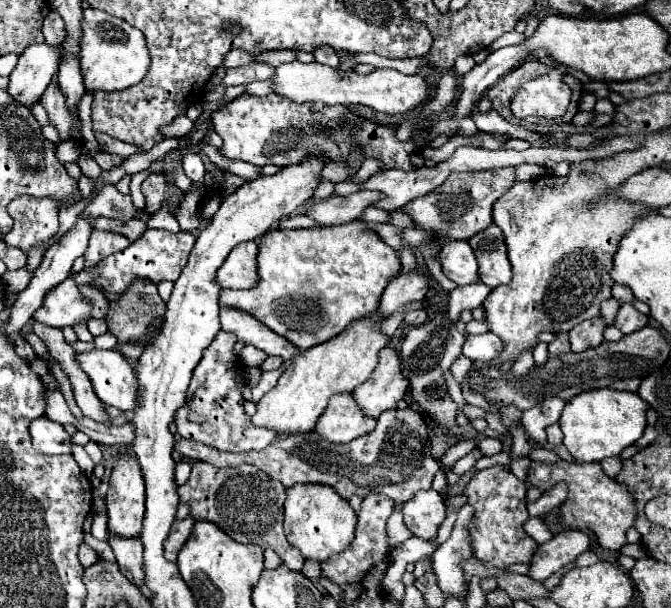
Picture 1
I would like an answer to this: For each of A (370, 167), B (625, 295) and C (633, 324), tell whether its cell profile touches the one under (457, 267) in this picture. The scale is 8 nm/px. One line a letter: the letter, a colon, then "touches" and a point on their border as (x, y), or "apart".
A: apart
B: apart
C: apart

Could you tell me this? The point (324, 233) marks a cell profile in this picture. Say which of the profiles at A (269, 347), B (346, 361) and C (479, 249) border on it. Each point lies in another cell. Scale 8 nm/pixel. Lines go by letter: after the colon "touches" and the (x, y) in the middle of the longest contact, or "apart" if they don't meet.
A: touches (264, 324)
B: touches (341, 332)
C: apart

